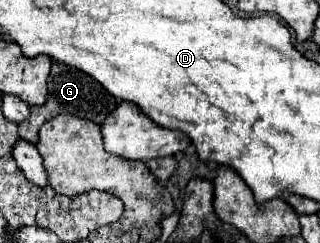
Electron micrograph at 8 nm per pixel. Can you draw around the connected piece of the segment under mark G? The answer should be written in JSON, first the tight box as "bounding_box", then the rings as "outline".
{"bounding_box":[19,62,117,144],"outline":[[[53,62],[51,66],[51,74],[49,74],[49,96],[47,102],[43,106],[31,106],[31,118],[25,120],[23,124],[19,124],[19,136],[29,140],[31,144],[37,144],[39,138],[39,130],[45,122],[49,122],[51,118],[59,116],[59,114],[73,114],[79,118],[87,118],[95,124],[103,124],[105,118],[117,108],[117,98],[111,96],[99,82],[95,82],[91,76],[87,76],[85,72],[65,66],[61,62]]]}

